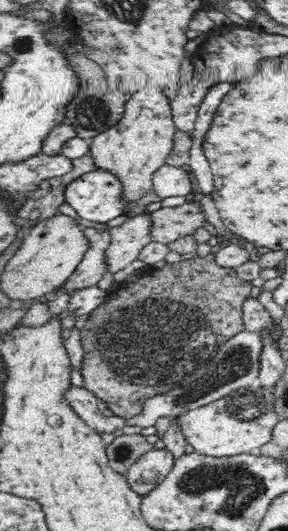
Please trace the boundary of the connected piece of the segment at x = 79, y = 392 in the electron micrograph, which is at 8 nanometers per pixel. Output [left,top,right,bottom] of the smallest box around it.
[67,387,126,435]

